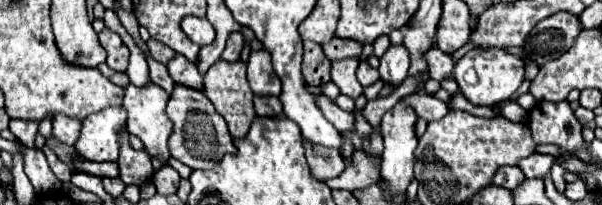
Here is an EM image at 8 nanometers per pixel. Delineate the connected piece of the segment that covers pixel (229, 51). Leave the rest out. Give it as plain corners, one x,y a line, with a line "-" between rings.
231,32
229,38
227,38
227,46
225,46
221,58
229,60
229,62
235,62
239,58
241,50
243,50
243,36
241,36
241,32

